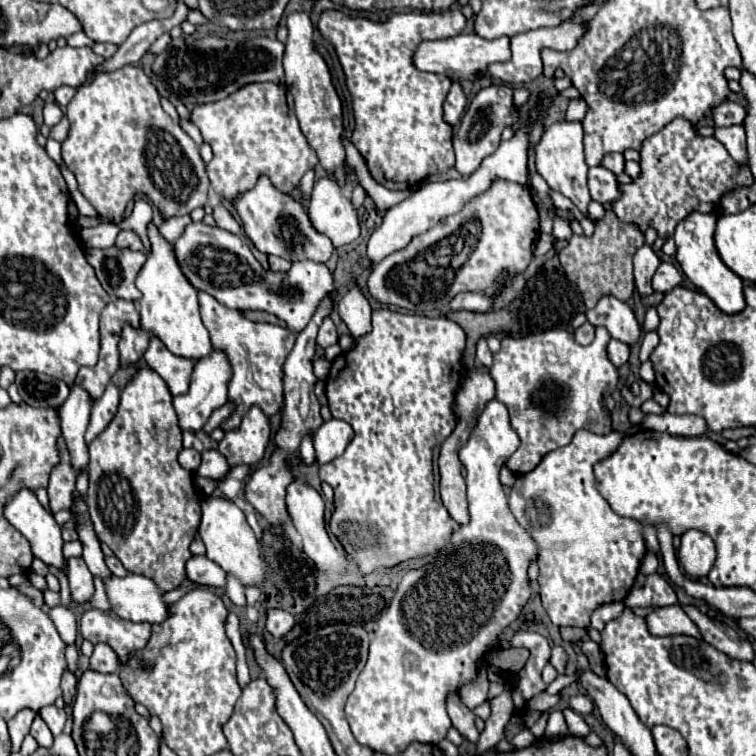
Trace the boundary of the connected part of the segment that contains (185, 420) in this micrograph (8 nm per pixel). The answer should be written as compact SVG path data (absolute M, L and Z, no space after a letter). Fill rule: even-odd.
M210 353L206 359L198 361L194 369L194 377L190 383L190 393L174 397L174 409L178 415L178 427L182 431L200 431L208 417L212 415L214 409L222 407L226 403L226 393L228 393L228 381L230 381L230 365L226 365L226 357L222 353Z

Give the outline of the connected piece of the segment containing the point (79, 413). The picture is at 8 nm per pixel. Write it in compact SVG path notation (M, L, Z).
M72 385L66 403L58 411L62 435L66 437L76 471L88 465L88 447L84 441L84 431L90 421L90 407L92 397L88 395L88 391L82 389L80 385Z

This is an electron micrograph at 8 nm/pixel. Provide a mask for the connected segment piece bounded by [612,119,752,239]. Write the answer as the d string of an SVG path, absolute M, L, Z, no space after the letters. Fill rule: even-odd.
M682 119L672 121L672 123L670 123L670 125L666 125L660 133L656 133L656 135L648 137L648 139L644 141L642 149L640 149L640 155L642 155L642 159L640 159L642 175L640 175L638 179L634 179L634 183L630 183L630 185L622 185L622 197L620 197L616 203L612 203L612 209L614 209L614 213L618 215L618 219L620 219L620 221L636 223L642 231L644 231L644 229L648 229L648 227L654 227L654 229L658 231L658 235L660 235L660 237L664 237L664 239L666 239L666 237L672 237L672 235L674 235L676 225L678 225L684 217L688 217L692 211L700 211L700 213L714 213L714 209L718 207L718 197L722 197L722 193L730 191L734 185L736 185L736 187L742 187L742 185L750 185L750 181L752 181L752 177L750 177L750 169L748 169L748 167L746 167L746 169L742 169L740 165L734 165L734 159L732 159L732 157L726 157L726 149L724 149L724 145L722 145L720 141L716 141L714 137L698 137L698 135L696 135L696 129L690 129L690 123L688 123L688 121L682 121ZM700 181L714 183L714 193L706 195L706 191L702 191L702 193L704 193L704 197L700 197L700 191L698 191L698 195L696 195L696 185L698 185Z

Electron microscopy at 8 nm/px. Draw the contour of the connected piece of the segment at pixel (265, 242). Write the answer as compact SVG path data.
M260 177L256 187L252 191L246 191L240 195L240 199L234 203L234 209L238 211L246 235L252 239L256 249L266 255L278 255L288 261L318 261L326 263L334 251L330 239L326 235L320 235L312 225L310 219L300 203L296 203L290 195L278 193L268 181L268 177Z

